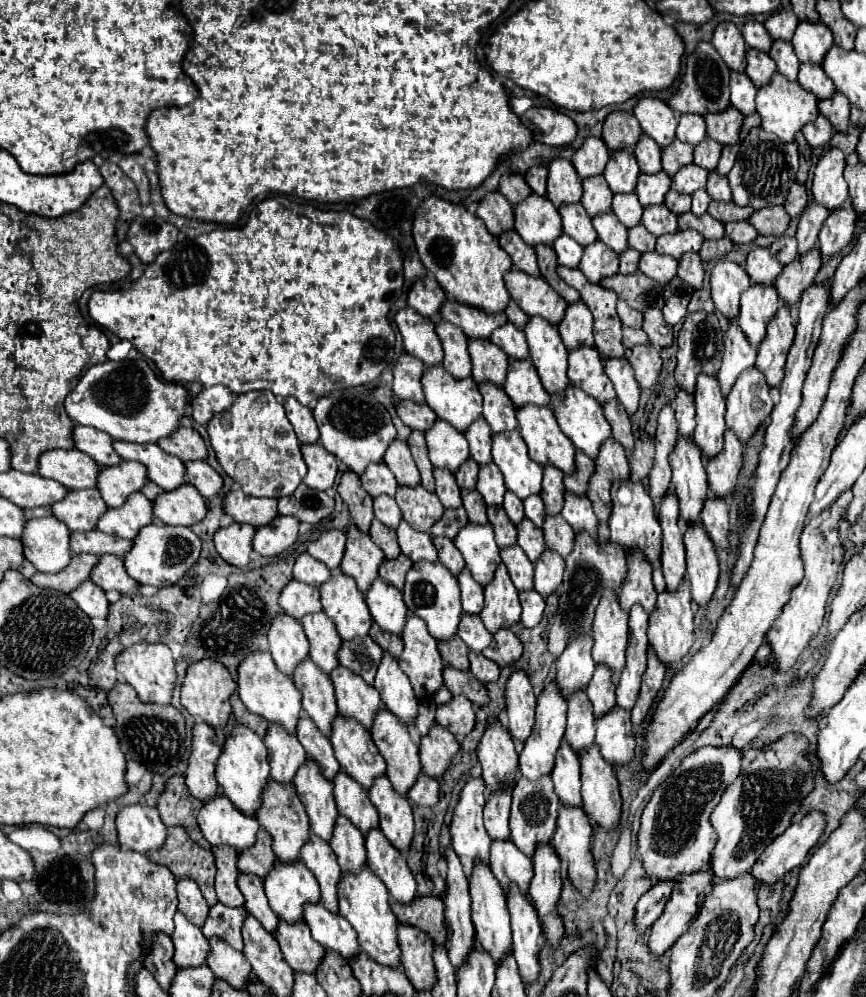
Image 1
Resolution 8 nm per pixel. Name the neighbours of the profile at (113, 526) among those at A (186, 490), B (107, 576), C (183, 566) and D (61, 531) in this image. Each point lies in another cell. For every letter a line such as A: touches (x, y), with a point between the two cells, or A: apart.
A: touches (152, 510)
B: apart
C: touches (141, 528)
D: apart

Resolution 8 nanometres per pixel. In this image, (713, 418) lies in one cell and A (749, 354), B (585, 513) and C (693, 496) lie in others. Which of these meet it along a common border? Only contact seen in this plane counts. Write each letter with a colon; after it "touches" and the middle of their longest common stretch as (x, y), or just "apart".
A: touches (720, 385)
B: apart
C: touches (698, 448)

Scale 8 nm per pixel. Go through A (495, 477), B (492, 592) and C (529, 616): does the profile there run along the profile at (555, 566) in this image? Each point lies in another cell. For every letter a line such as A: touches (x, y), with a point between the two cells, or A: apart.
A: apart
B: apart
C: touches (539, 592)

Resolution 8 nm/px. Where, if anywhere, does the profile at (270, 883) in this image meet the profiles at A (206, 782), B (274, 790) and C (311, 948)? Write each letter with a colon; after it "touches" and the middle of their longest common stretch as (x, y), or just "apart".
A: apart
B: touches (287, 861)
C: touches (290, 922)

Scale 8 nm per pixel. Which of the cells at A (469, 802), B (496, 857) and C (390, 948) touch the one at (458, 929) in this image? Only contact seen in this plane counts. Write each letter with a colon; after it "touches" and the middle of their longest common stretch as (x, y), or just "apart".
A: touches (459, 860)
B: apart
C: apart

